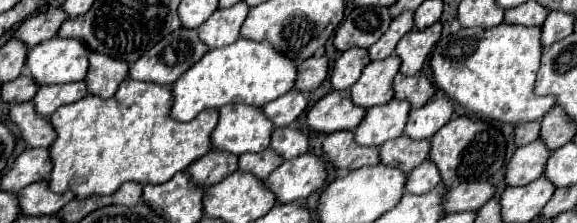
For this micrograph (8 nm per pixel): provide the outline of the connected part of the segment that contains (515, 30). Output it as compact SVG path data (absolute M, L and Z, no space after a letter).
M458 19L444 21L444 31L440 41L436 43L430 59L430 67L434 71L434 79L438 89L442 89L450 99L458 101L462 107L466 107L472 115L478 115L482 119L496 119L506 123L526 123L526 121L538 121L542 119L550 107L554 107L554 95L534 95L534 81L540 67L542 57L542 43L540 27L524 27L524 25L508 25L502 23L498 27L460 27Z

